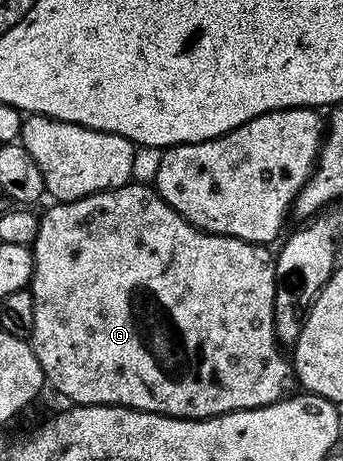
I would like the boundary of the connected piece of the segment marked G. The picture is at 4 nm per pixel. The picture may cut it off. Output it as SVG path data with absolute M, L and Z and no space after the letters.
M137 182L113 192L97 192L79 200L51 205L46 213L41 213L36 242L32 245L34 273L28 291L36 306L36 323L32 325L28 343L36 354L36 362L40 362L46 384L67 396L71 405L113 404L141 412L159 412L161 416L177 416L179 420L205 420L208 416L223 416L226 412L239 412L245 408L263 408L287 395L286 387L292 384L292 364L287 357L286 360L282 357L283 349L274 333L275 253L267 245L200 230L172 210L157 190Z

